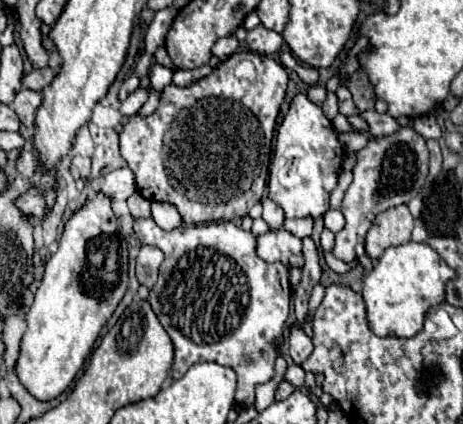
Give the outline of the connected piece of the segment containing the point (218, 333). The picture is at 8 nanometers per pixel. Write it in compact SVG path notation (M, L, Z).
M151 217L135 219L133 225L141 245L155 245L165 253L165 261L159 269L159 279L151 287L149 303L159 317L161 325L169 333L175 345L173 379L179 379L189 367L213 361L227 365L237 373L237 407L253 407L255 387L267 383L275 375L275 349L273 339L283 339L283 327L289 317L291 285L287 281L289 269L283 263L265 263L255 253L255 237L249 231L233 225L233 221L197 223L193 227L175 227L163 231Z

